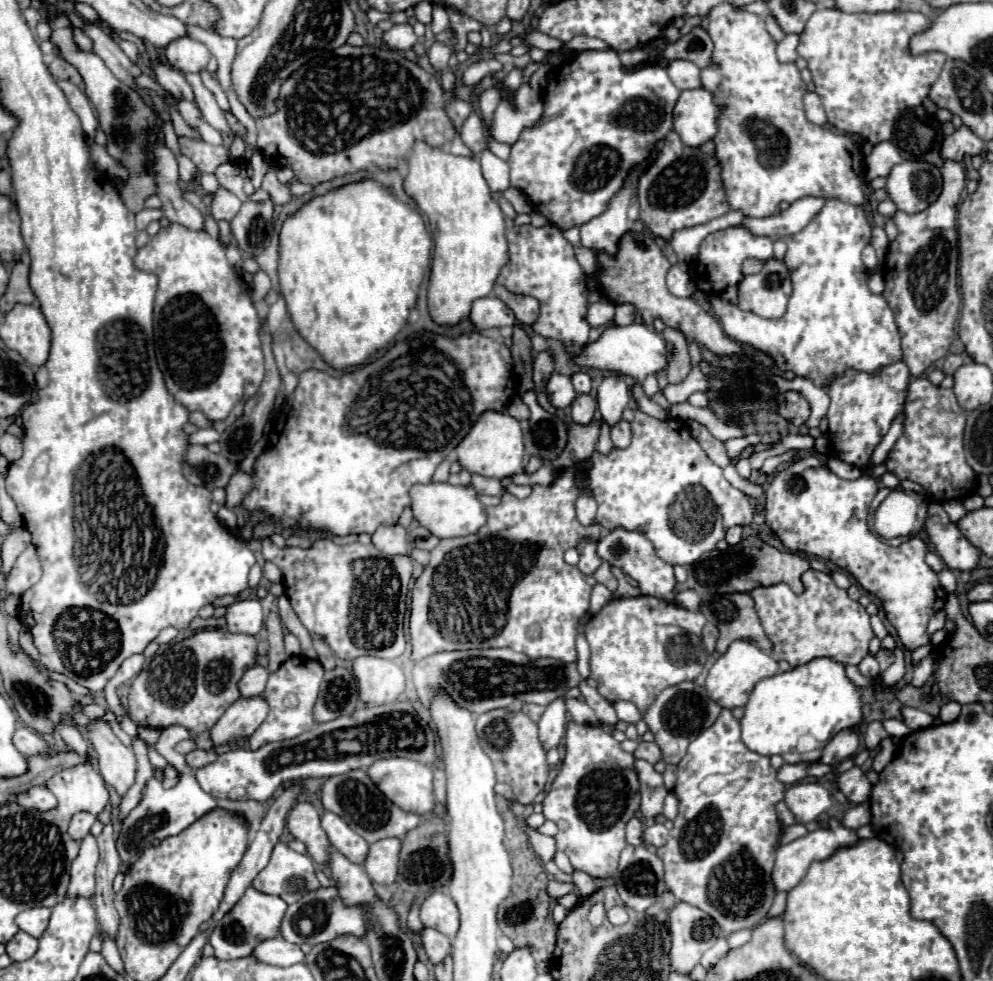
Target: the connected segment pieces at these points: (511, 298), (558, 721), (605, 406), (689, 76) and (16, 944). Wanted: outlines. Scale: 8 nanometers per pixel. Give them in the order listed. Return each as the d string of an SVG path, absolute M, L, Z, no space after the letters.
M494 285L494 295L504 299L504 303L508 303L508 307L512 307L518 323L522 323L522 325L536 323L536 319L540 315L540 303L534 297L512 293L502 285Z
M560 697L546 707L542 719L538 721L540 741L546 751L560 745L566 733L566 725L568 725L568 707L566 707L566 699Z
M620 375L604 377L598 387L598 405L602 405L602 419L608 425L616 425L622 417L622 411L628 407L632 393Z
M670 61L670 65L666 67L670 79L674 81L674 85L678 89L696 89L702 87L702 79L700 79L700 67L696 67L692 61Z
M20 931L16 935L16 939L12 939L12 943L6 945L6 953L14 959L14 961L26 961L30 959L34 953L38 951L38 939Z

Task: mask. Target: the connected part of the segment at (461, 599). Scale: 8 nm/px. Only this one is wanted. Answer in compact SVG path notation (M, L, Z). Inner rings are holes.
M562 471L552 485L534 485L532 495L526 499L504 493L500 505L488 507L488 523L478 533L458 539L442 539L438 543L430 553L428 567L424 567L412 589L410 639L414 661L442 651L486 647L510 647L530 659L554 657L564 663L576 661L576 623L588 611L592 587L584 581L578 567L564 561L564 553L570 547L576 547L582 537L598 541L602 533L598 523L592 527L578 523L574 513L578 493L580 489L576 487L574 471Z

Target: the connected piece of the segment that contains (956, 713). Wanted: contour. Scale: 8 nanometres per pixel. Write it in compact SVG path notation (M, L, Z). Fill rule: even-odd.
M950 701L950 703L946 703L940 709L940 715L938 717L942 719L942 723L952 723L952 721L956 721L960 717L960 711L962 711L962 705L956 703L956 701Z

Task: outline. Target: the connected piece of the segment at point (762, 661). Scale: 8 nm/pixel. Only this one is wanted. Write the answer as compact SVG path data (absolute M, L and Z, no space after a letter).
M736 641L712 665L712 669L708 671L704 687L710 695L710 699L720 703L720 707L734 709L734 707L746 705L746 701L748 701L748 697L750 697L750 693L758 681L762 681L764 677L772 677L776 673L778 673L778 661L776 659L772 659L768 653L764 653L760 647L756 647L750 641Z

